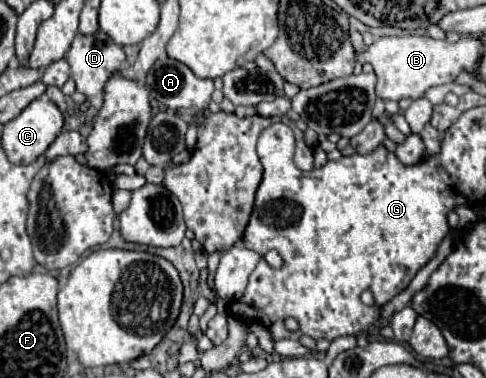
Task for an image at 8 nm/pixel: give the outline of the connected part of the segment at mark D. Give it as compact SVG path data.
M78 34L72 42L66 60L72 68L72 78L76 82L76 90L86 94L88 98L100 96L110 74L118 72L122 62L126 60L124 50L110 36L84 36Z

